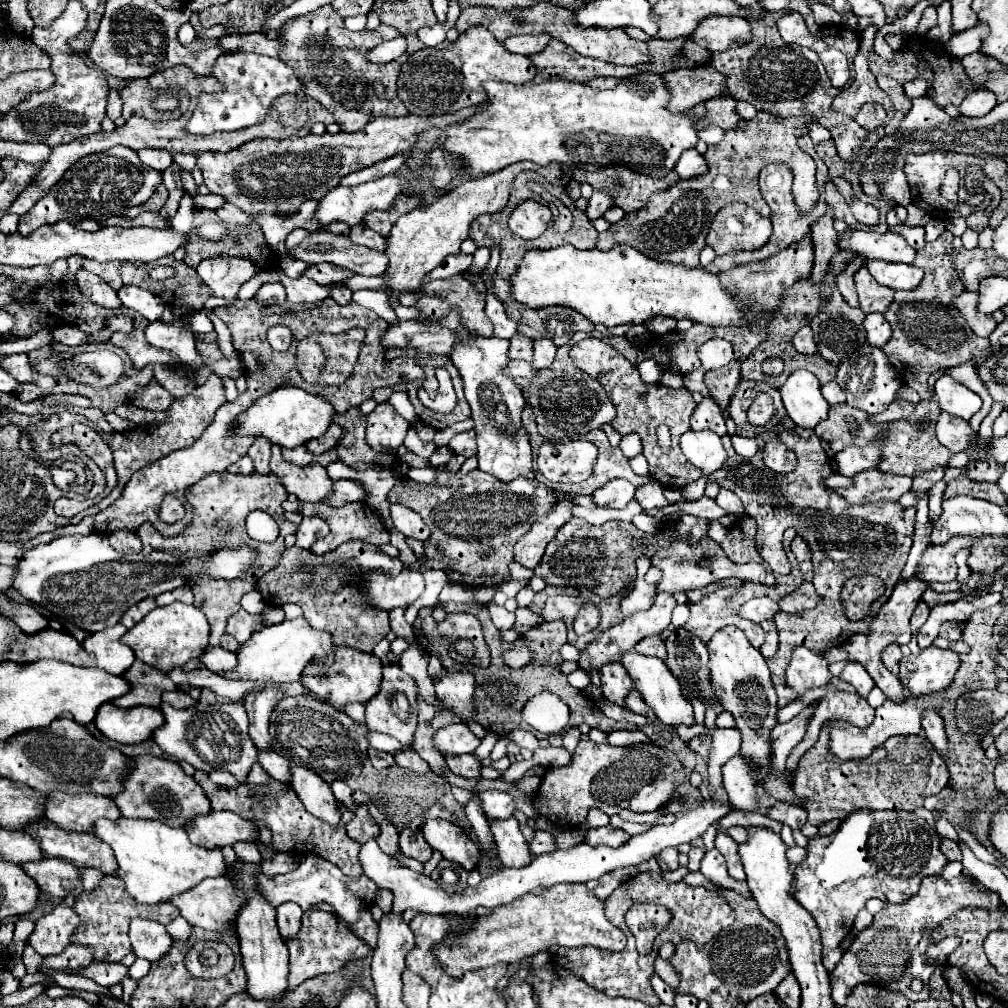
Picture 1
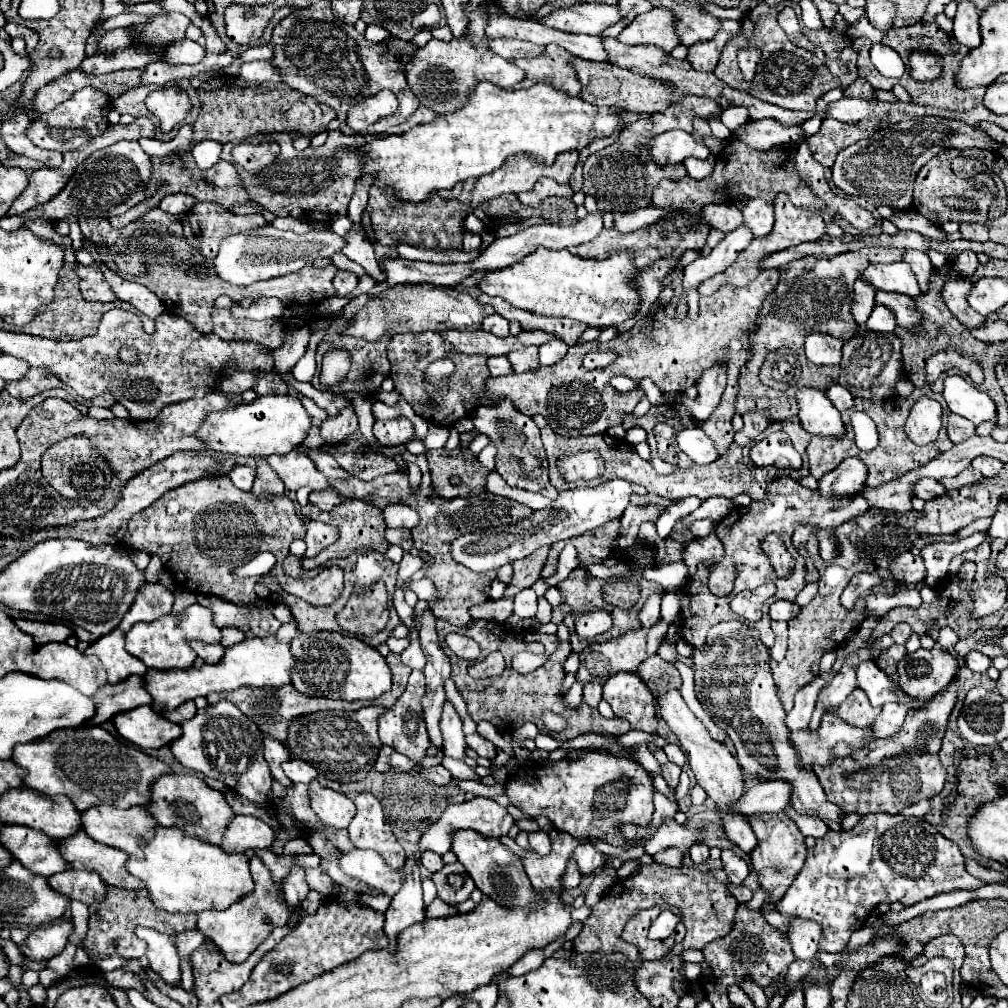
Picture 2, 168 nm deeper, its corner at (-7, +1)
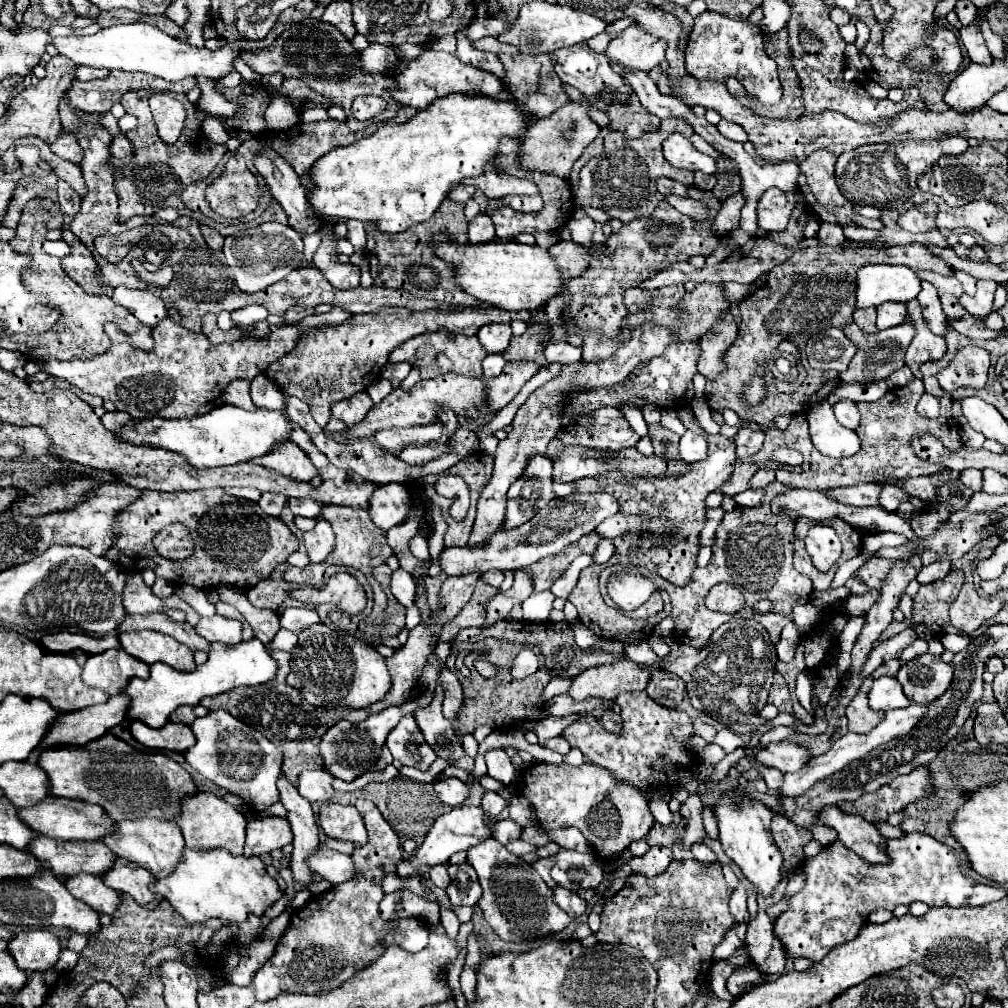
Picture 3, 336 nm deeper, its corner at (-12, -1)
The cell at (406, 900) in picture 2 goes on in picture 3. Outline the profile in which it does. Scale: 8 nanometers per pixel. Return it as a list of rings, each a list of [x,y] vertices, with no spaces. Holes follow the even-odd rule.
[[[458,806],[458,808],[452,808],[448,814],[440,816],[440,818],[434,822],[434,826],[432,826],[430,834],[426,836],[424,844],[416,850],[414,858],[400,862],[400,868],[398,868],[400,876],[406,880],[406,878],[410,878],[412,872],[420,872],[424,866],[448,864],[448,860],[450,860],[450,856],[452,856],[454,852],[468,850],[468,848],[472,848],[474,844],[484,842],[484,840],[490,836],[490,830],[492,830],[492,826],[484,826],[484,816],[486,816],[486,812],[484,812],[480,806],[478,806],[478,808],[476,808],[476,806]]]

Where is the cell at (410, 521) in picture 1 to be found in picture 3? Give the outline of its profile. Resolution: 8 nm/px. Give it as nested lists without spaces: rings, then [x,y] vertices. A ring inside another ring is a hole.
[[[378,484],[372,498],[368,500],[368,516],[374,526],[390,530],[402,524],[408,510],[408,488],[406,484]]]

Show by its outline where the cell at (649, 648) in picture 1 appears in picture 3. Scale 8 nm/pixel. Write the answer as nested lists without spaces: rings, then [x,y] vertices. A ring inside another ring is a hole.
[[[652,670],[646,694],[662,706],[676,708],[684,700],[684,682],[678,676]]]

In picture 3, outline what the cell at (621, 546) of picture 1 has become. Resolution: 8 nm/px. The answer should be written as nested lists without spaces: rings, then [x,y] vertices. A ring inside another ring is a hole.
[[[560,552],[558,556],[548,556],[544,560],[538,560],[534,564],[534,568],[524,568],[524,572],[528,572],[532,576],[534,582],[534,592],[542,592],[548,590],[562,574],[564,574],[566,566],[564,566],[564,552]]]

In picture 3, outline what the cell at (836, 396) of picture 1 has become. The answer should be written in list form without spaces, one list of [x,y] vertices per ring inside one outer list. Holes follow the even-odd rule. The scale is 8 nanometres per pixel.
[[[840,400],[834,406],[834,414],[836,414],[838,422],[850,430],[856,430],[860,426],[860,412],[858,412],[856,404],[850,400]]]

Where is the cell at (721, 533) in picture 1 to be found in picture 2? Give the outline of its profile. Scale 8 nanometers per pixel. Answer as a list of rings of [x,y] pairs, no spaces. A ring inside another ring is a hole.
[[[697,520],[697,522],[689,524],[689,530],[693,532],[695,538],[705,538],[715,532],[715,524],[711,520]]]

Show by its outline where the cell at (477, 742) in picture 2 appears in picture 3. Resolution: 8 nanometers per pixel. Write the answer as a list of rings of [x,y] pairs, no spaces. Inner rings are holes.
[[[504,750],[486,752],[488,776],[500,780],[504,786],[510,786],[516,780],[516,768],[510,762],[510,756]]]

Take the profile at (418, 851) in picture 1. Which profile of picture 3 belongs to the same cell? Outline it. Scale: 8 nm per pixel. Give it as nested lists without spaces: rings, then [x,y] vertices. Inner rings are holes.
[[[440,864],[440,866],[434,866],[432,870],[430,870],[430,880],[438,886],[438,888],[448,888],[448,884],[450,884],[450,876],[448,876],[448,872],[446,872],[446,866],[444,864]]]

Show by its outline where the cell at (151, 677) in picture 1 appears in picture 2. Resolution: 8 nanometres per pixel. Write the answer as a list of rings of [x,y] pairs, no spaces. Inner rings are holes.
[[[133,674],[131,678],[101,690],[97,714],[95,714],[95,718],[91,718],[89,724],[103,724],[111,716],[115,716],[119,712],[127,712],[127,710],[139,708],[143,704],[153,704],[153,698],[145,690],[143,676]]]

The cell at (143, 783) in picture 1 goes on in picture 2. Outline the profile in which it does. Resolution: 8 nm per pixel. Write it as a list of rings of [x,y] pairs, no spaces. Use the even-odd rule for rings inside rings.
[[[175,772],[161,774],[151,784],[151,804],[147,806],[147,812],[155,818],[159,826],[175,826],[187,830],[187,834],[217,846],[221,842],[223,830],[227,828],[227,822],[233,818],[233,810],[221,792],[209,788],[197,776],[175,774]]]

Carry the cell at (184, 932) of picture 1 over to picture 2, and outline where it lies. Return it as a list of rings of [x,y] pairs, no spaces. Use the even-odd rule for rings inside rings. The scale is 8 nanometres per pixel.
[[[187,930],[179,936],[175,936],[175,946],[177,946],[179,958],[181,958],[181,986],[189,994],[195,994],[193,974],[191,974],[191,954],[197,950],[197,946],[201,946],[201,942],[205,942],[205,936],[199,930]]]

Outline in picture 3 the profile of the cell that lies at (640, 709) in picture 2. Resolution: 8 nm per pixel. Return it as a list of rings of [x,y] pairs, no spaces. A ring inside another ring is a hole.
[[[624,692],[616,698],[616,704],[622,708],[622,734],[605,733],[596,717],[585,714],[564,728],[562,738],[566,738],[572,748],[578,748],[586,762],[608,770],[618,782],[628,782],[640,792],[672,792],[678,788],[680,770],[692,770],[700,764],[698,758],[686,750],[686,740],[694,734],[690,716],[682,710],[660,706],[646,692]]]

